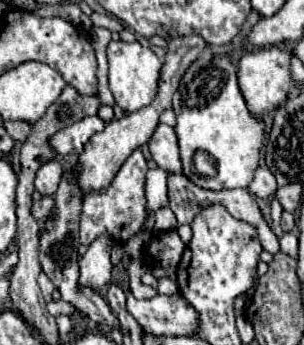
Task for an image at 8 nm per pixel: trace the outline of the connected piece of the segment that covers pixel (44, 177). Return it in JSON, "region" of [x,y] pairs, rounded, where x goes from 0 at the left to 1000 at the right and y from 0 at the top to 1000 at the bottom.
{"region":[[[191,461],[151,467],[118,501],[118,525],[112,525],[118,554],[132,554],[138,565],[178,565],[191,548],[197,513],[204,513],[204,472]]]}

